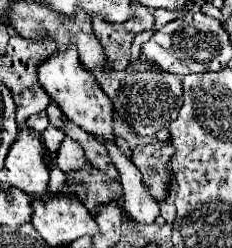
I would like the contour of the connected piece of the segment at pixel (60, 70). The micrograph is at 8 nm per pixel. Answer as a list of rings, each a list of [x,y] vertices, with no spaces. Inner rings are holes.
[[[69,43],[65,51],[55,51],[51,57],[41,61],[37,67],[37,77],[41,81],[41,87],[49,93],[49,97],[61,107],[63,115],[71,119],[75,125],[85,129],[91,135],[99,135],[103,141],[115,141],[113,135],[113,103],[99,87],[95,75],[87,69],[83,69],[75,43]]]

